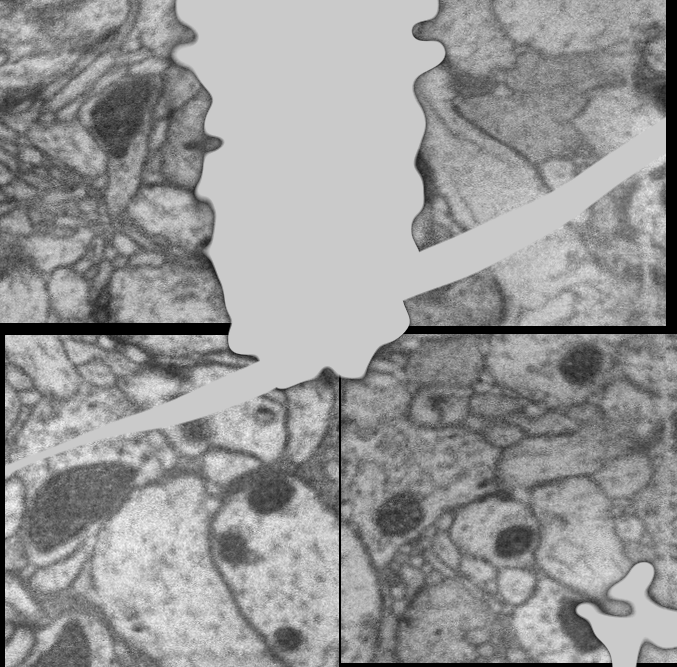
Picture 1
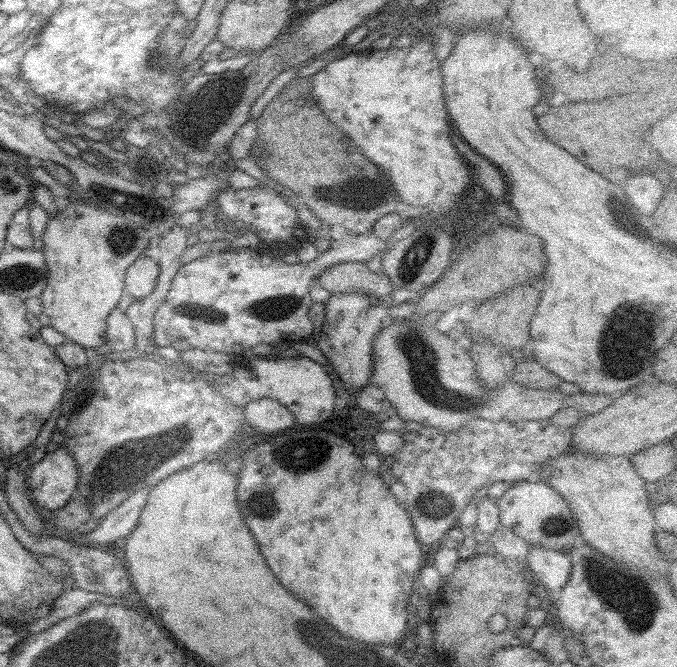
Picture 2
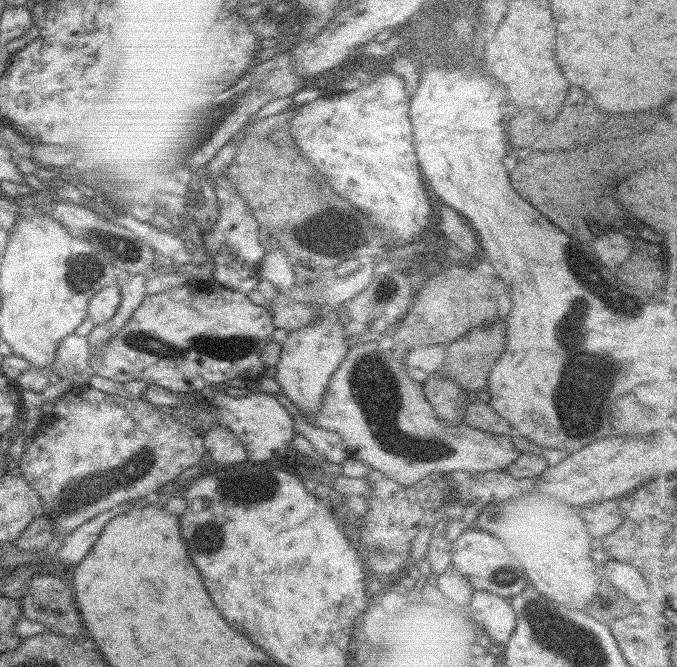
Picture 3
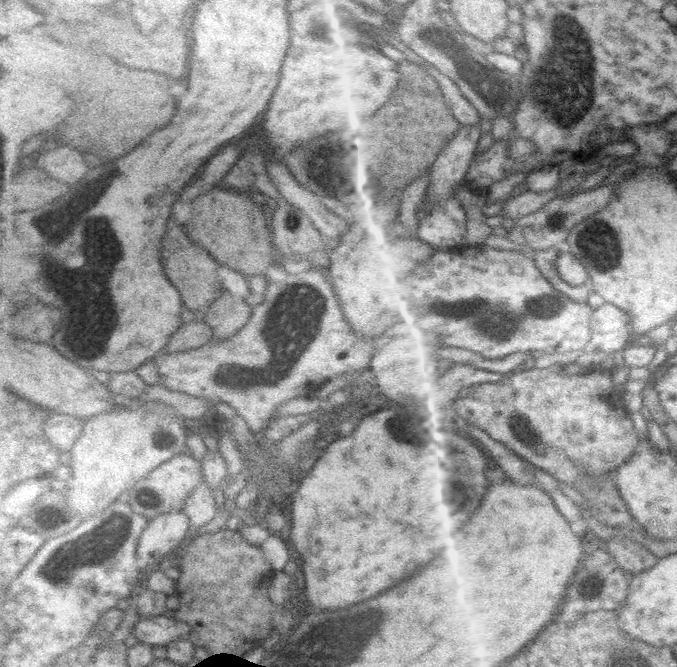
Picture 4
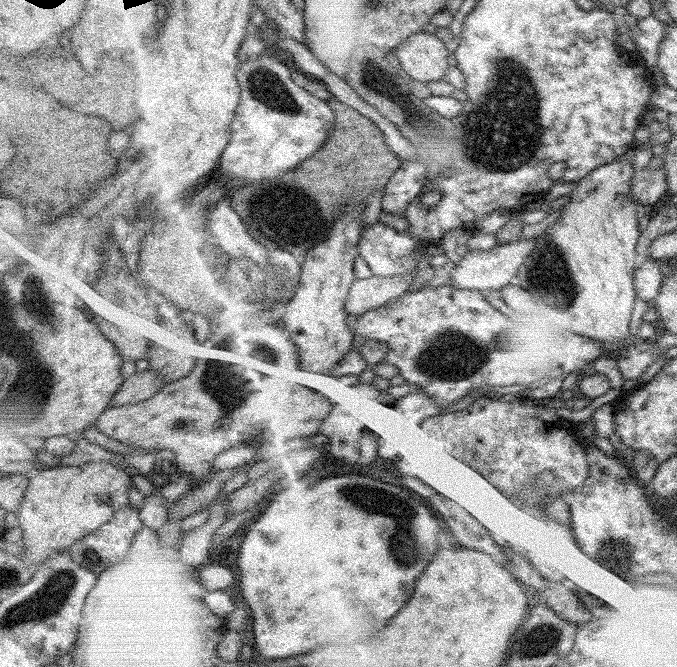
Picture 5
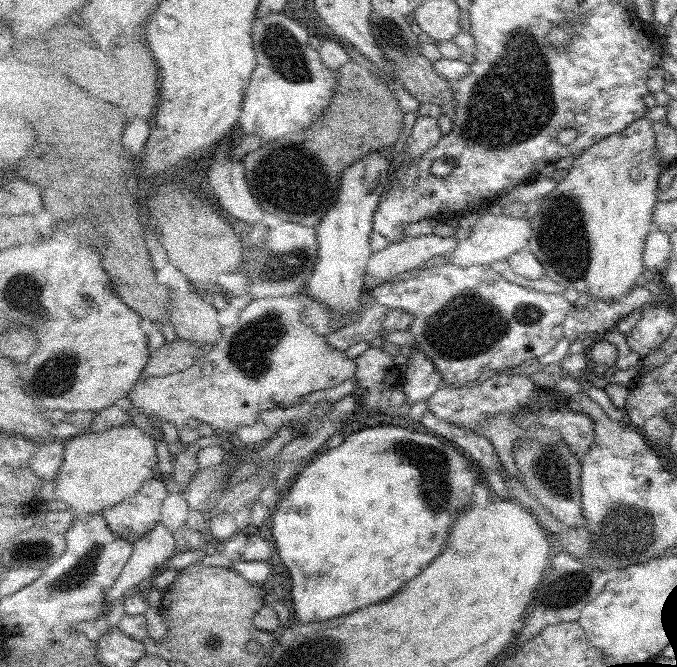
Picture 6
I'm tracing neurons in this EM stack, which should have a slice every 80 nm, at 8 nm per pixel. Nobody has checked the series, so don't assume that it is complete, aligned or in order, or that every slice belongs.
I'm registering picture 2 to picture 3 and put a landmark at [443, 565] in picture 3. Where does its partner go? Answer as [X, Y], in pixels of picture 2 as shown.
[494, 516]

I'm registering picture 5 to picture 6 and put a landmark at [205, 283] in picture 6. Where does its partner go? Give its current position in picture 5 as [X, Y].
[185, 297]

